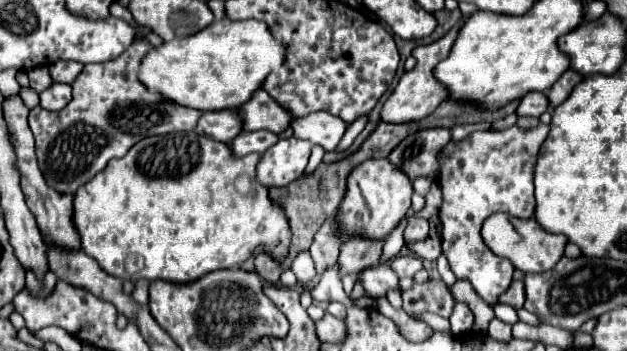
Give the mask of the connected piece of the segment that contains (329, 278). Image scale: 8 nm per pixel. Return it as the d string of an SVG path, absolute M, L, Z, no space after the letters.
M337 265L321 275L319 285L311 289L311 297L315 301L339 301L347 308L355 305L355 301L341 287L341 277L337 273Z

